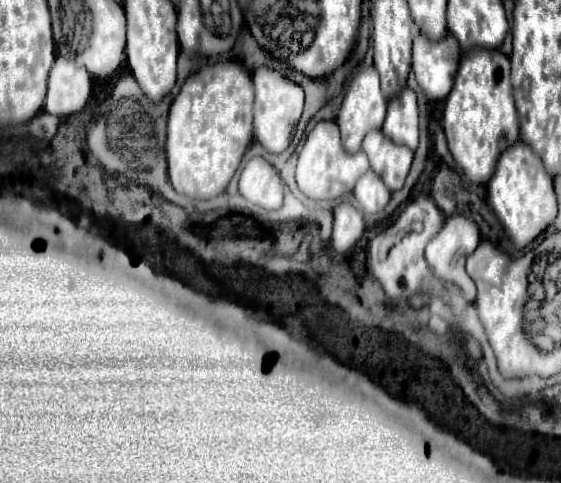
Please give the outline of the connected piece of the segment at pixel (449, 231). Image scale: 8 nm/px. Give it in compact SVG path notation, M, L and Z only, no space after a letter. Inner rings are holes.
M451 215L443 221L441 231L427 243L425 247L425 259L429 263L429 267L433 269L433 273L441 279L441 281L451 281L455 285L461 287L463 295L467 301L475 301L475 283L473 279L465 273L465 259L477 249L481 241L479 235L479 227L473 219L465 217L465 215Z

